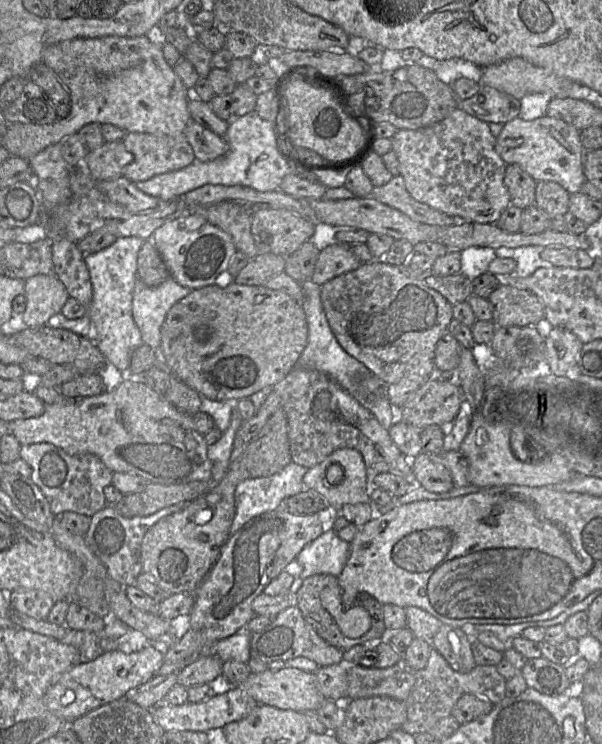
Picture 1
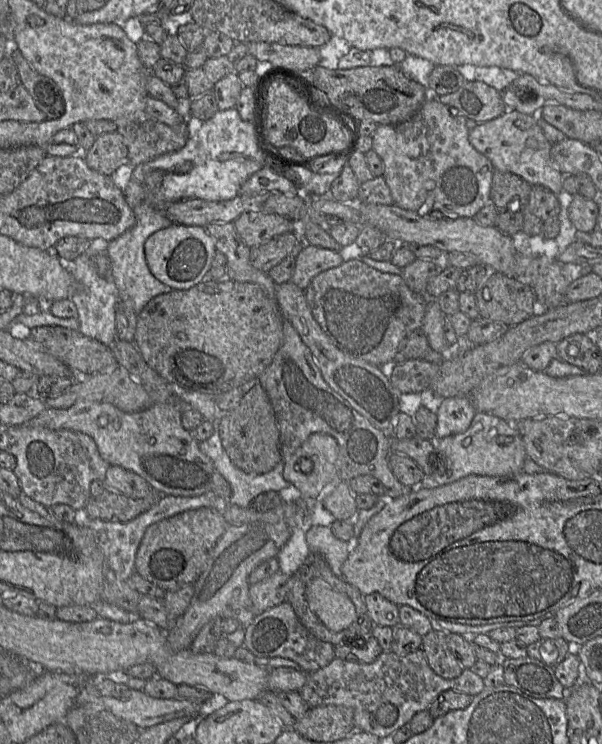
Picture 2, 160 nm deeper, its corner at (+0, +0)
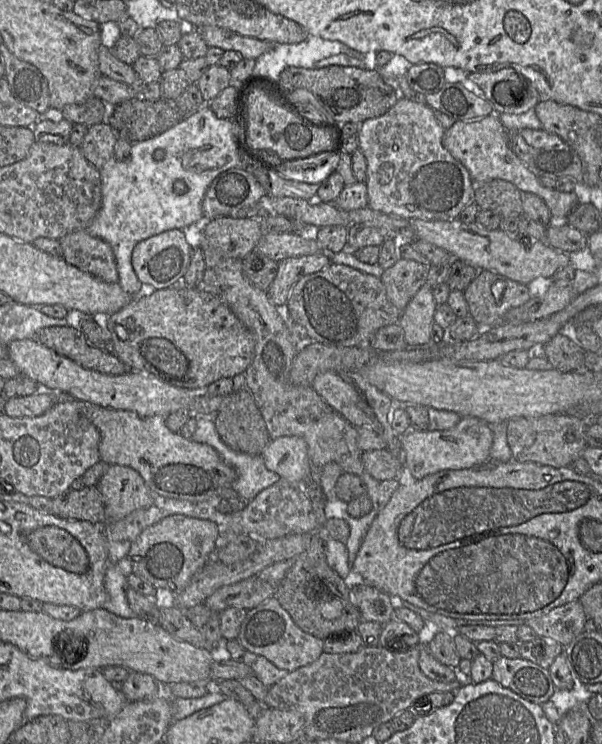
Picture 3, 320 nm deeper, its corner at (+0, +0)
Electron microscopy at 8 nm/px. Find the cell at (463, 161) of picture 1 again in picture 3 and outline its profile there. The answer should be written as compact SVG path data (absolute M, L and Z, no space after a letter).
M401 98L398 100L396 104L382 116L367 119L362 122L357 136L359 149L367 160L366 186L368 193L368 207L388 215L406 219L417 218L424 220L451 220L456 218L465 206L474 202L474 182L472 181L468 170L461 162L455 159L442 144L442 138L445 131L446 130L437 121L432 108L426 104L421 104L407 98Z

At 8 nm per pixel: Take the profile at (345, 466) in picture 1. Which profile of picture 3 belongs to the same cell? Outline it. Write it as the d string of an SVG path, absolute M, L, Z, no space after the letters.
M300 436L271 439L261 456L269 470L294 484L299 484L311 469L308 446Z

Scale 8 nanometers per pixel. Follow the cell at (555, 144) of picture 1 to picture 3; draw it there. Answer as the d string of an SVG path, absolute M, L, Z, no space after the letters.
M499 114L455 121L445 131L442 144L455 159L466 167L474 183L483 183L495 179L509 181L523 193L534 193L541 197L547 204L552 216L567 217L582 201L582 197L575 191L560 192L541 184L540 179L528 169L510 148L508 130L501 123Z

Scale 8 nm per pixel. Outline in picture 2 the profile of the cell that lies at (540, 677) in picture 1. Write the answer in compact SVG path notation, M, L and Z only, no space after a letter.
M529 656L504 658L501 665L506 685L537 699L563 699L564 687L556 678L554 668Z

